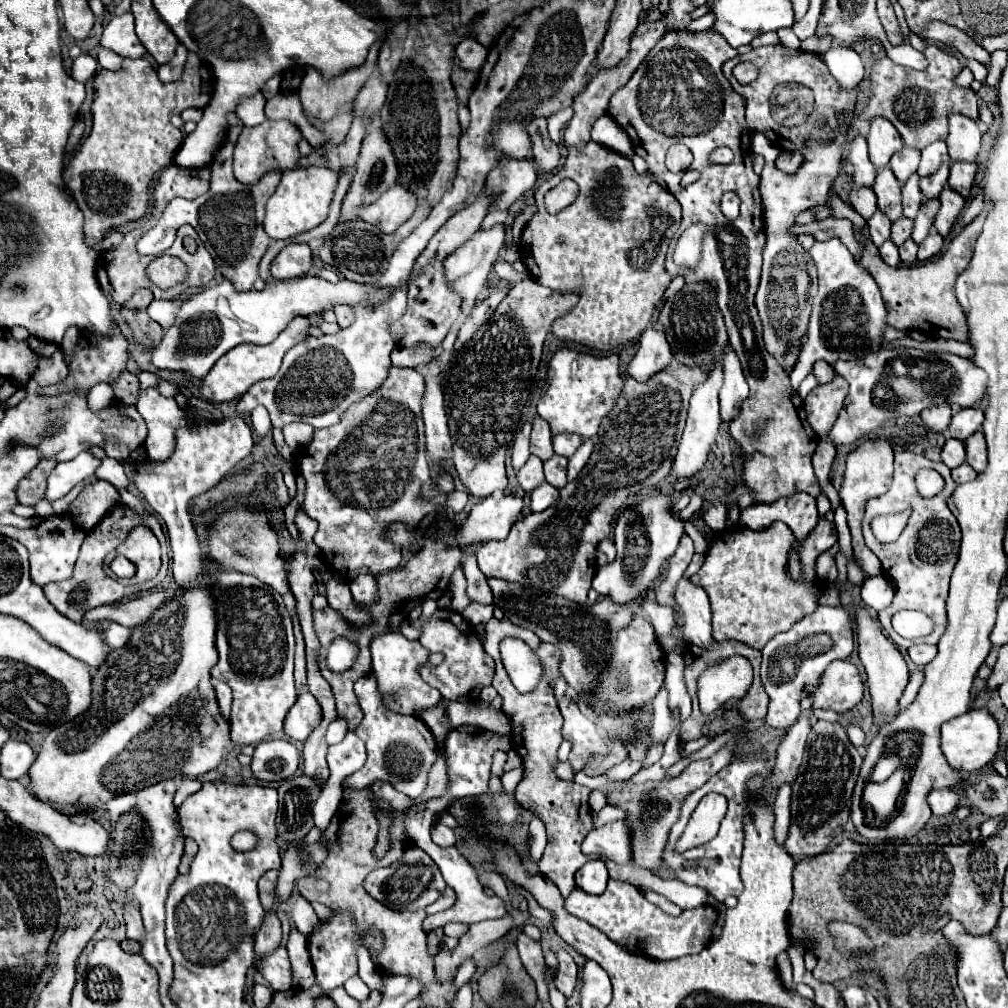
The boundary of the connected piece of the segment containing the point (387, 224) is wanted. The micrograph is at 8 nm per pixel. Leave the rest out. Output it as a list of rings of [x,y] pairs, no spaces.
[[[394,183],[380,195],[378,201],[374,201],[372,205],[360,207],[358,215],[364,221],[374,223],[376,227],[382,227],[382,231],[392,233],[406,219],[412,217],[412,213],[416,211],[416,205],[418,205],[416,195],[406,185]]]

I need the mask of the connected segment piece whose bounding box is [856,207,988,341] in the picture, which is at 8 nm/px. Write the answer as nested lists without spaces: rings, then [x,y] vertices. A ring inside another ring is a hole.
[[[984,207],[984,211],[972,221],[968,223],[958,237],[954,237],[948,243],[948,251],[944,251],[940,257],[930,259],[922,265],[898,265],[898,267],[888,267],[880,255],[878,249],[874,247],[874,243],[870,239],[864,239],[864,255],[856,257],[856,261],[866,267],[870,271],[870,275],[876,279],[884,303],[888,307],[888,325],[896,327],[896,329],[912,329],[918,327],[922,329],[926,335],[930,333],[932,337],[942,337],[942,339],[954,339],[954,341],[966,341],[968,337],[968,327],[966,327],[966,315],[962,311],[962,307],[956,301],[954,295],[954,281],[956,275],[960,275],[970,259],[972,259],[972,249],[974,249],[974,241],[982,231],[982,223],[986,217],[988,207]],[[920,325],[934,325],[934,327],[920,327]]]

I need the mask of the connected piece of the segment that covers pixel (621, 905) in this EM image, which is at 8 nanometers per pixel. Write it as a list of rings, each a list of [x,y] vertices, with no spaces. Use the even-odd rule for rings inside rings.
[[[614,879],[608,881],[608,887],[602,895],[590,895],[576,887],[564,899],[564,909],[570,915],[584,919],[592,927],[604,931],[620,947],[654,959],[678,959],[684,955],[700,953],[704,947],[708,947],[712,939],[712,927],[718,921],[718,913],[710,905],[688,909],[680,917],[668,917],[656,905],[648,903],[634,885]]]

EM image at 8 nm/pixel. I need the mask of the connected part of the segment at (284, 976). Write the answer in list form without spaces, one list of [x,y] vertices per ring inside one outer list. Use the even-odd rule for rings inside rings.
[[[276,947],[272,953],[258,957],[260,975],[272,985],[274,991],[286,991],[292,987],[292,973],[286,947]]]

